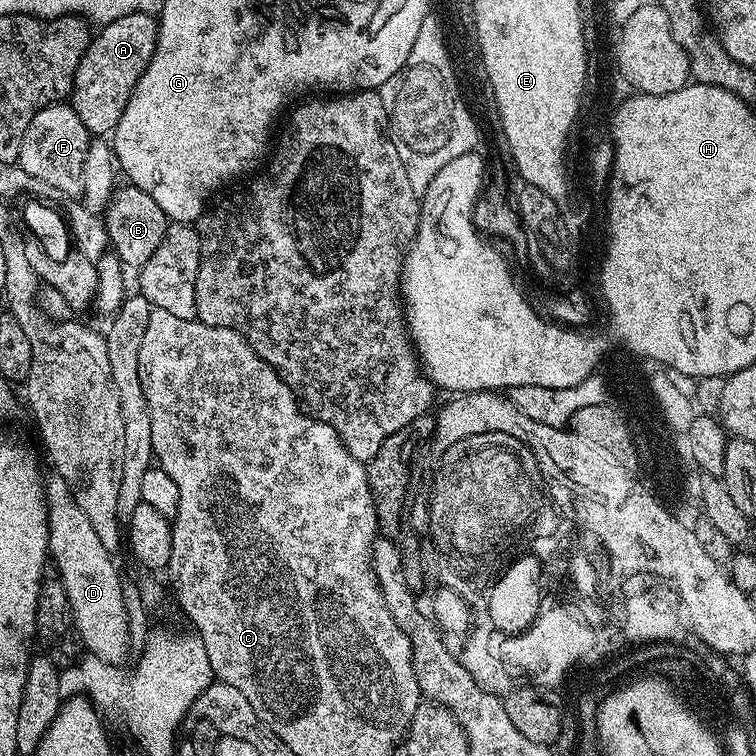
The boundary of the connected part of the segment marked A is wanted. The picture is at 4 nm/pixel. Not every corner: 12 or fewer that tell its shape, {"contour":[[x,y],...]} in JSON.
{"contour":[[157,17],[103,25],[70,103],[96,138],[118,118],[157,48]]}

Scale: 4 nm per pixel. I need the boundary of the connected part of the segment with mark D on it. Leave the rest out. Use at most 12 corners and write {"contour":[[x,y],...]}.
{"contour":[[53,475],[48,555],[83,651],[123,665],[124,584],[72,487]]}

